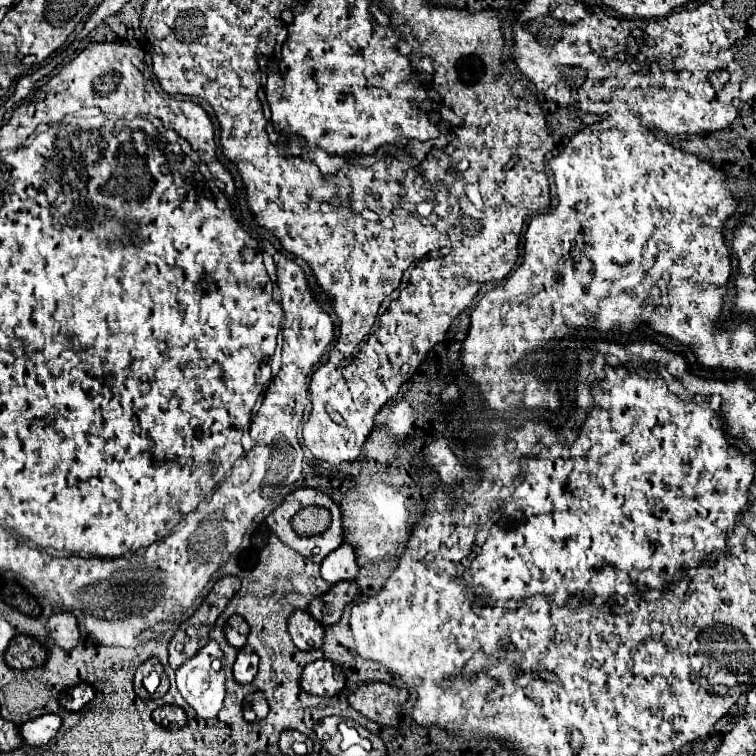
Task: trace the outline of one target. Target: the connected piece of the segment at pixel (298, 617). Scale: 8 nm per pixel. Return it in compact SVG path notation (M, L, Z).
M296 611L288 617L288 633L300 651L318 649L324 637L322 625L308 611Z

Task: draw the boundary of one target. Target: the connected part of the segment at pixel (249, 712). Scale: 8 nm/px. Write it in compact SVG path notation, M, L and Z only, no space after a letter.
M256 691L256 693L250 693L244 697L244 703L242 703L242 709L244 709L244 717L248 721L260 721L268 715L268 703L264 699L264 693Z

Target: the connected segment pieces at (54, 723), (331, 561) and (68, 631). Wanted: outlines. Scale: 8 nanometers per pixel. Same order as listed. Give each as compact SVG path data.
M40 715L36 719L22 723L18 731L26 745L40 747L40 745L46 745L56 735L56 731L60 729L60 723L62 721L58 715Z
M340 545L338 549L334 549L332 553L328 553L320 565L320 575L330 583L338 583L338 581L346 581L346 579L354 579L358 573L358 565L356 565L356 551L352 545Z
M54 613L46 623L48 637L62 649L72 649L80 641L76 617L72 613Z

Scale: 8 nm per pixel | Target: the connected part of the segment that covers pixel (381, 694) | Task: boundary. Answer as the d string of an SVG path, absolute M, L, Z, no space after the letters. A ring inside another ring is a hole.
M364 681L350 689L348 703L370 721L398 727L398 709L406 697L406 689L390 687L382 681Z

